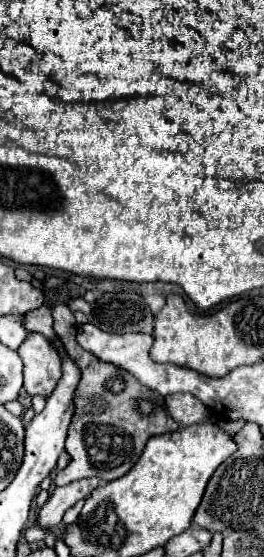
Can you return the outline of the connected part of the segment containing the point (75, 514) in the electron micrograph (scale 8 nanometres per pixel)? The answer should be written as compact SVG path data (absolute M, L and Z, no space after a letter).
M79 500L75 506L71 506L71 508L65 512L65 516L63 516L63 524L65 524L65 526L71 526L73 522L77 522L83 504L85 504L85 500Z

